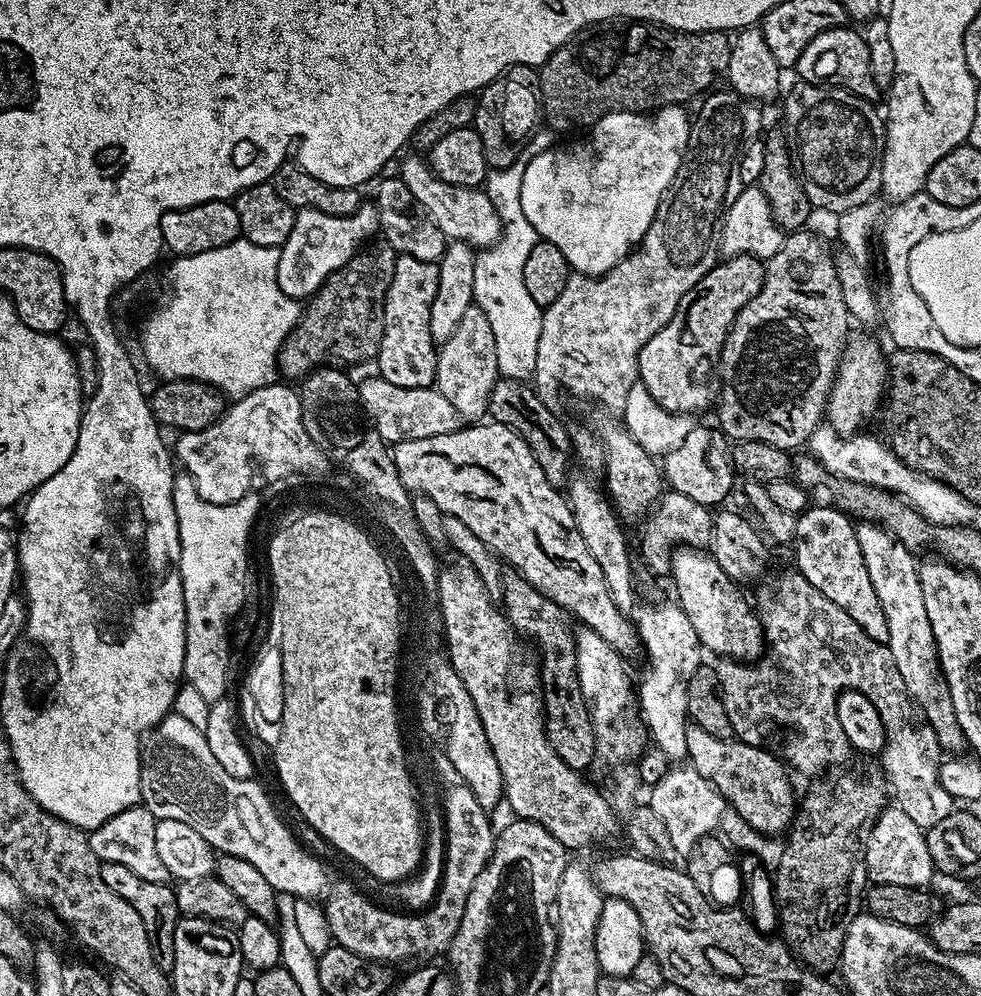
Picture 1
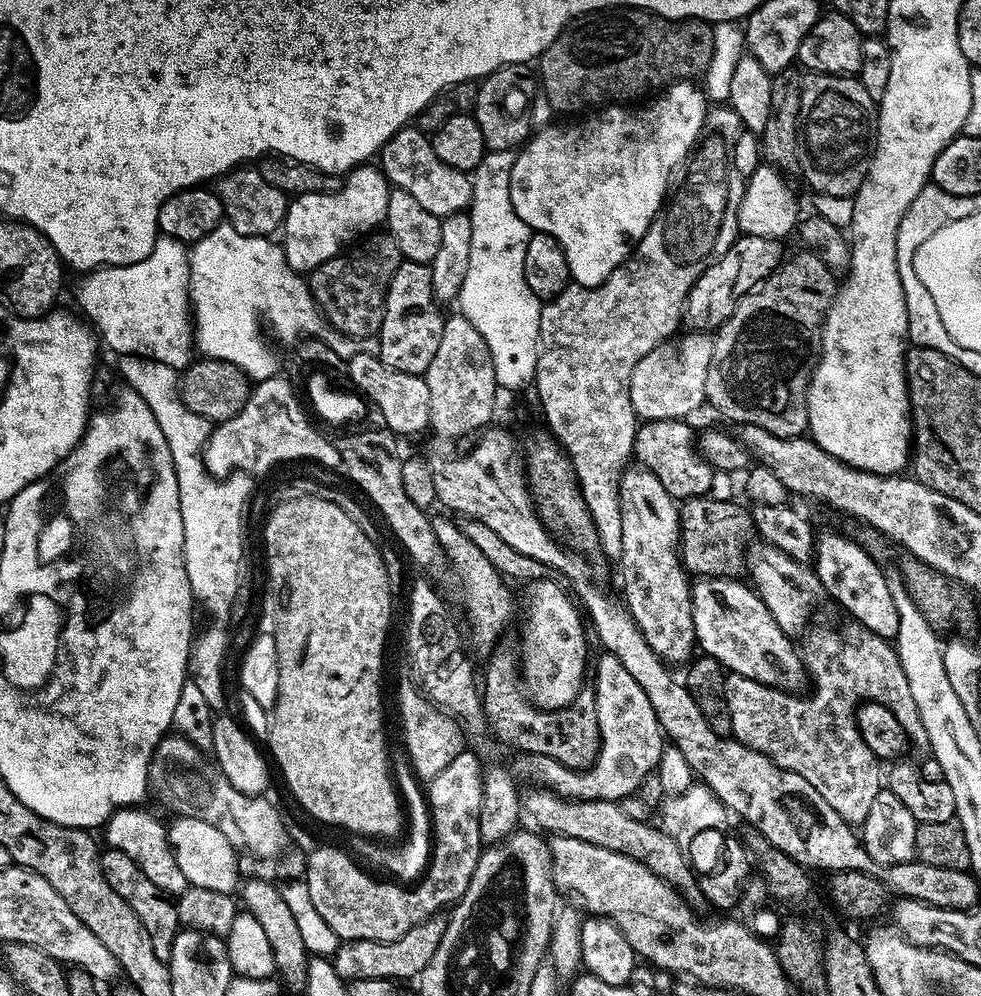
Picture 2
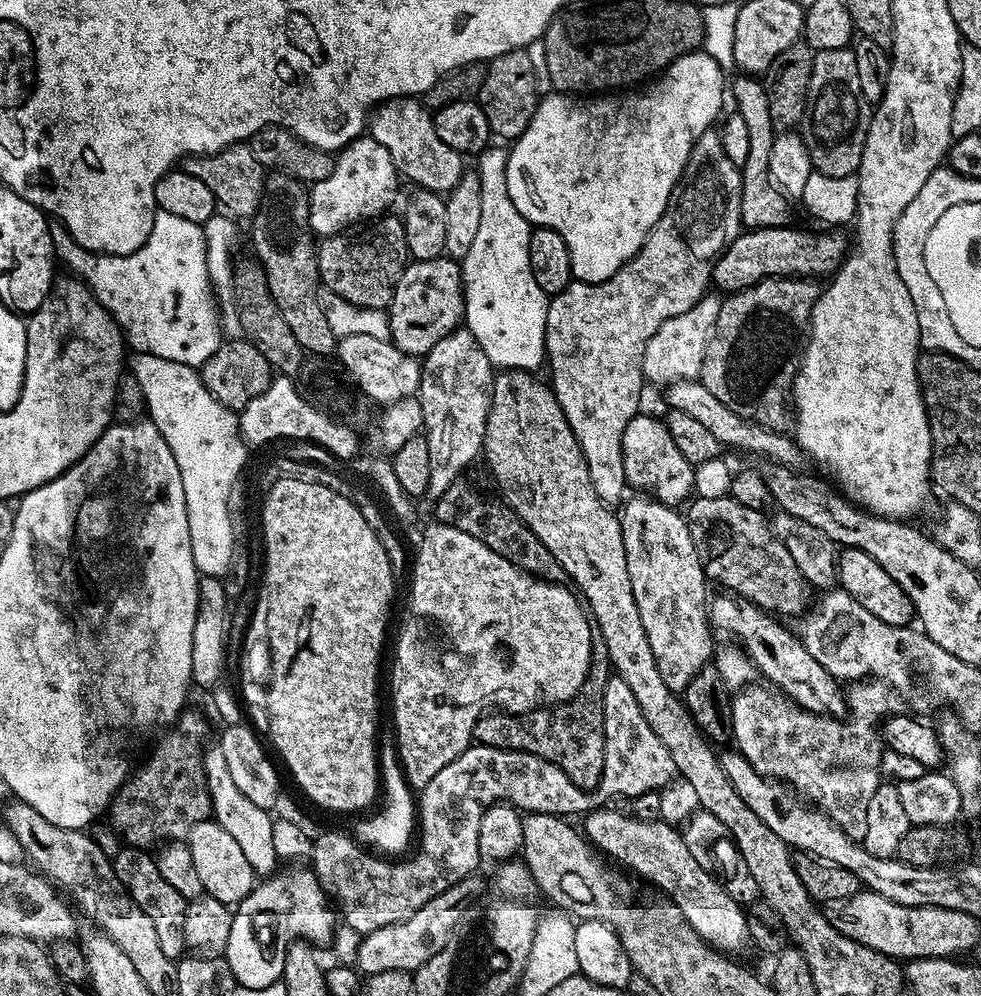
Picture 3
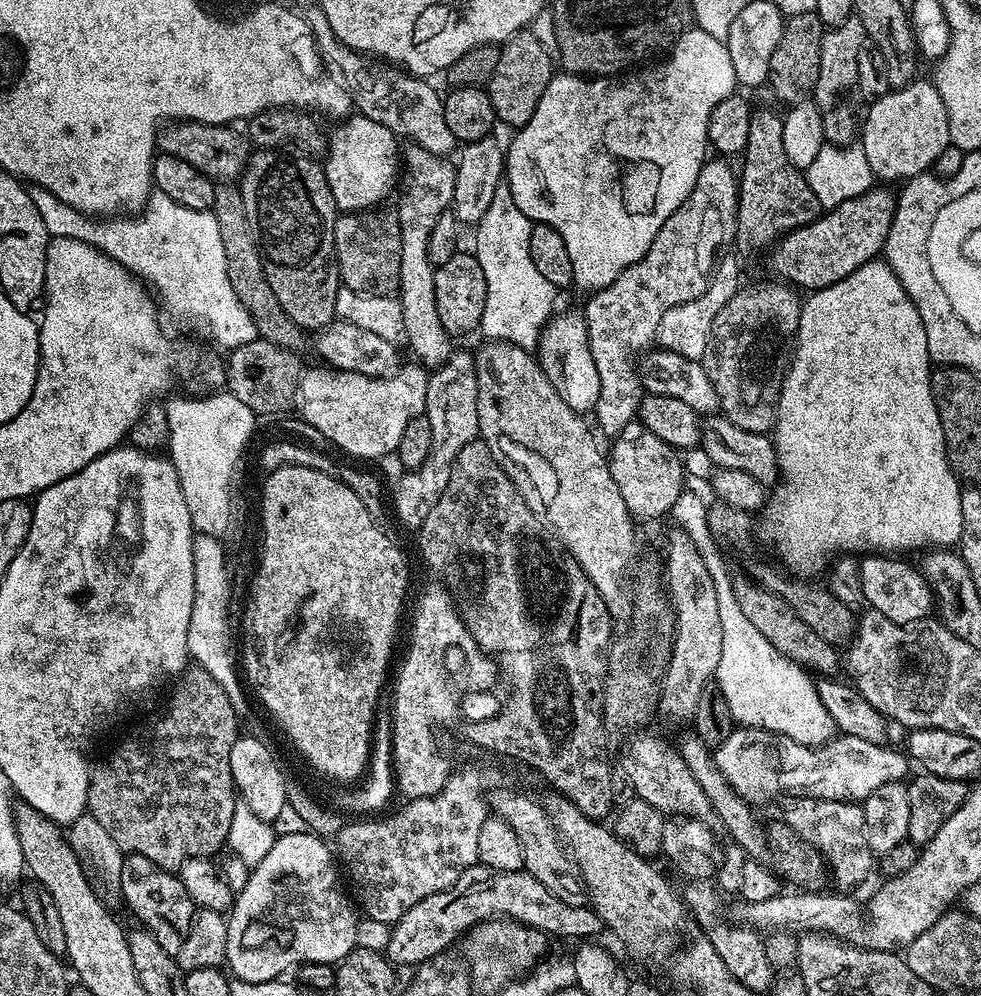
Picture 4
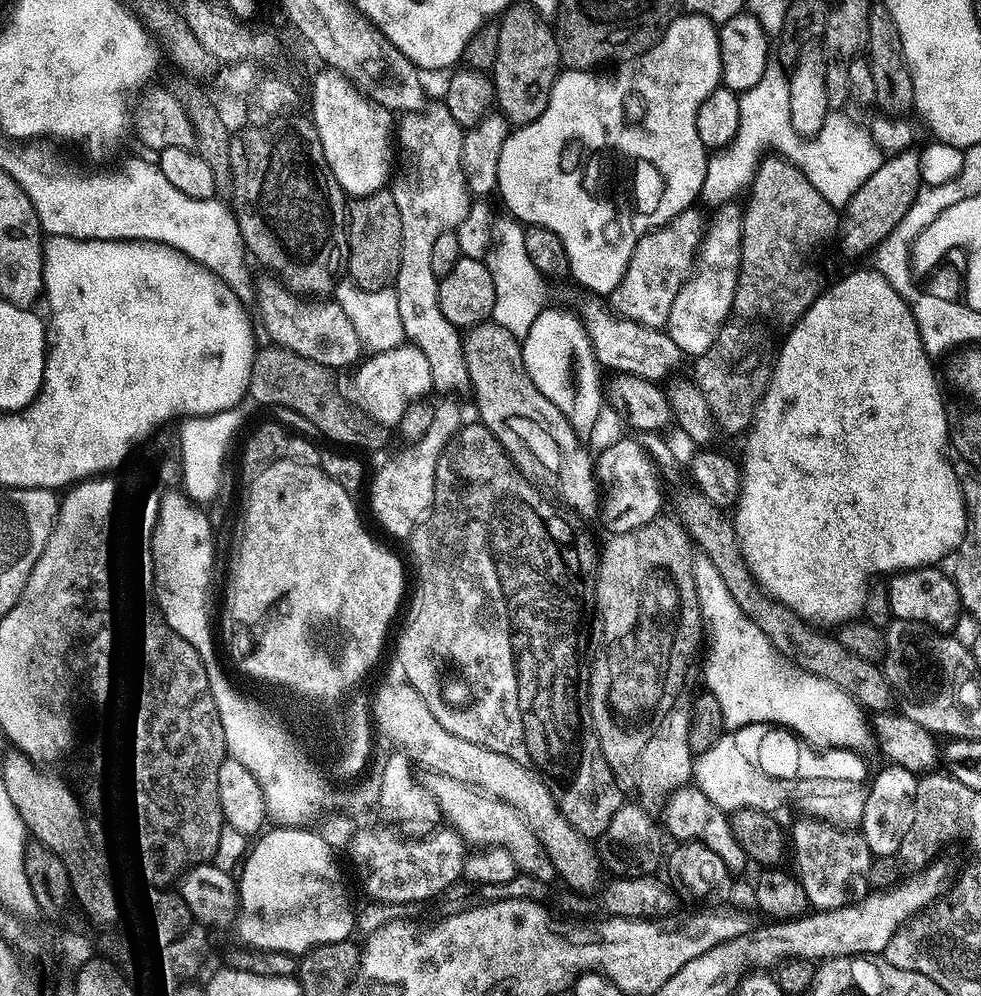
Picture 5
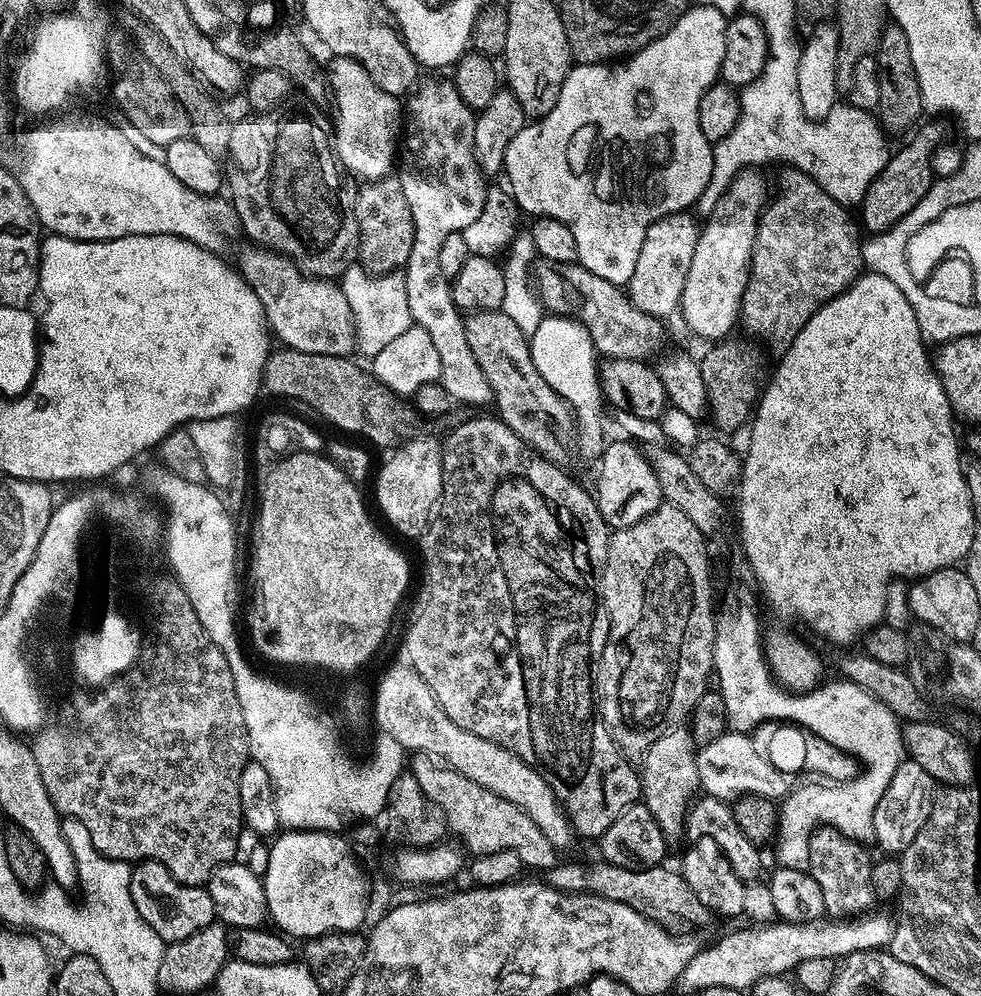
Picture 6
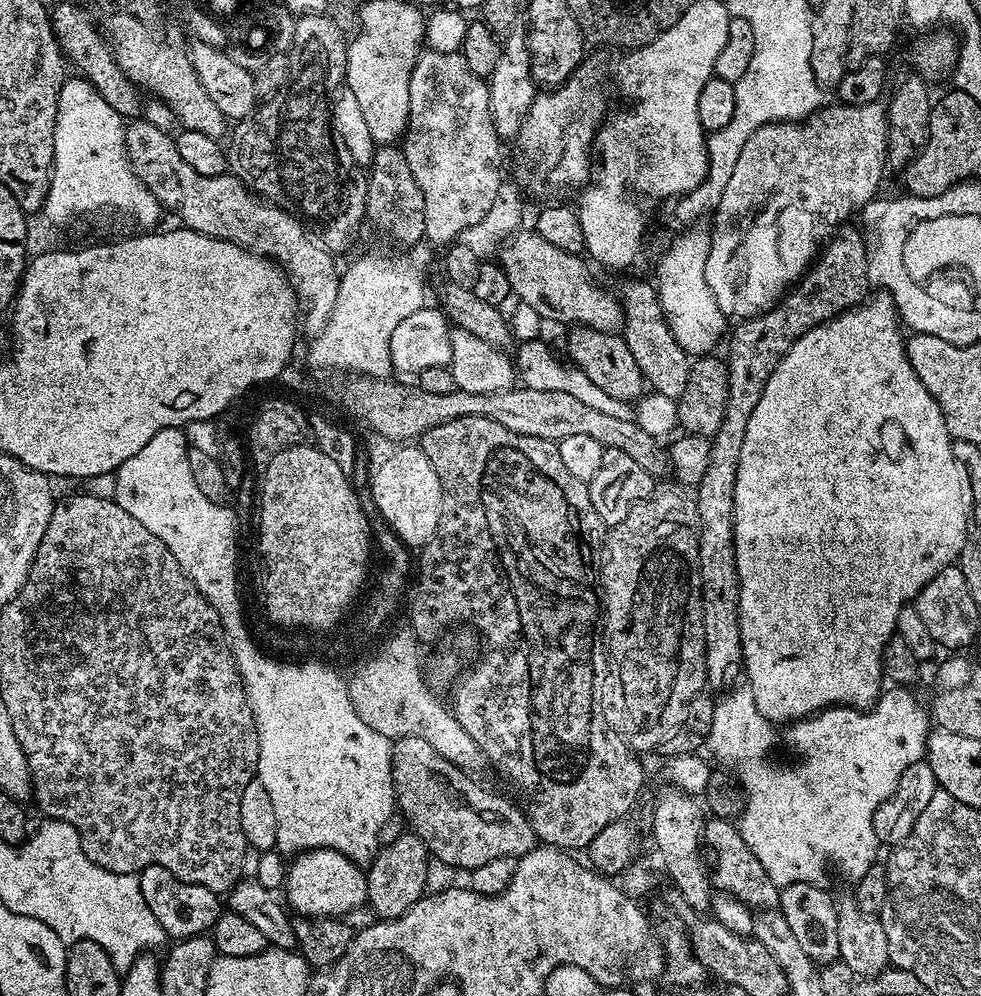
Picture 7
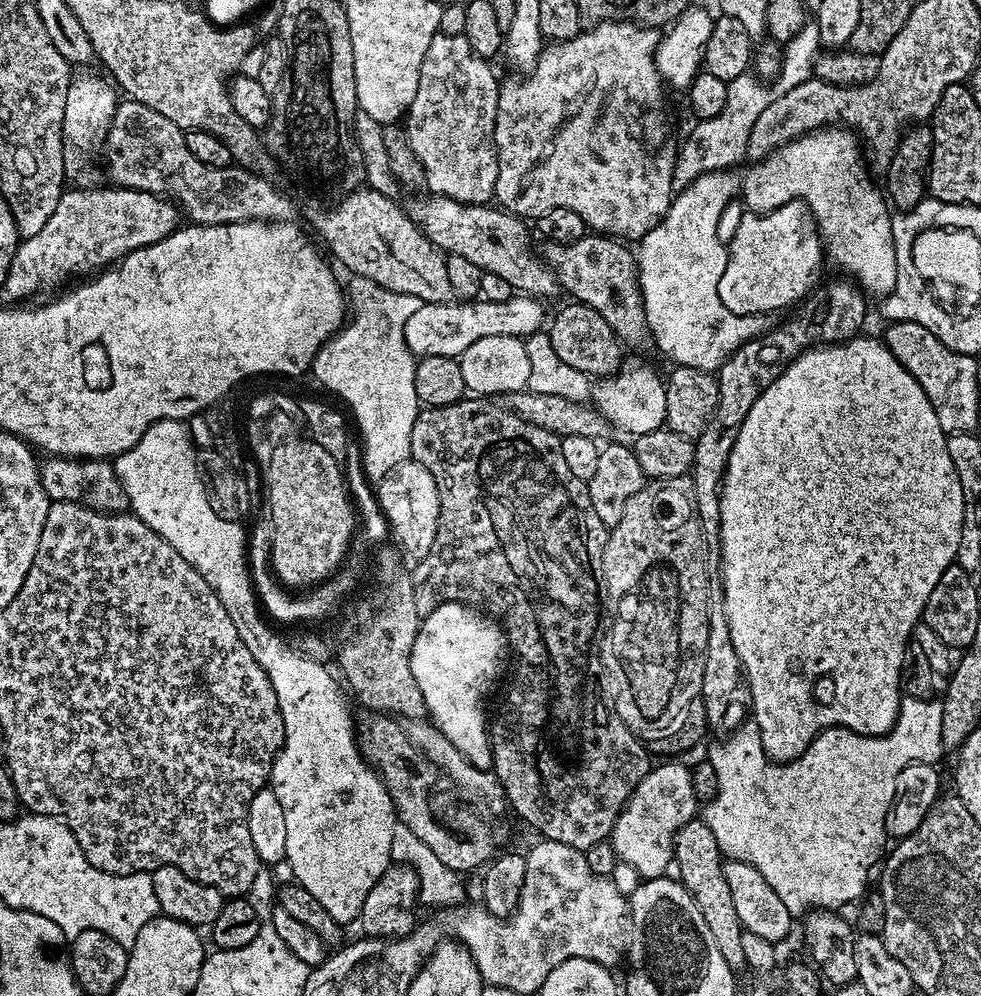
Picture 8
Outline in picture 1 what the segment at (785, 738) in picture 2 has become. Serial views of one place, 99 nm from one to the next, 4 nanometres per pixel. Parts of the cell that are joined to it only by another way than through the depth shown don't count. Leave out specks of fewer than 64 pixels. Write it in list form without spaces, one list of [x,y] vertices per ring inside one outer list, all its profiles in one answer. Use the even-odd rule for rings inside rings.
[[[789,570],[777,578],[772,596],[766,597],[760,608],[758,604],[758,615],[764,626],[764,655],[752,663],[724,658],[715,665],[720,697],[729,715],[732,733],[744,744],[760,744],[763,741],[762,726],[766,722],[790,727],[782,751],[783,759],[802,775],[814,776],[846,763],[854,754],[852,748],[844,748],[846,734],[838,721],[837,698],[841,692],[851,690],[866,694],[866,698],[874,702],[882,726],[888,724],[888,716],[892,716],[892,712],[900,712],[900,708],[904,708],[904,700],[909,697],[906,682],[902,682],[902,674],[898,674],[898,666],[894,666],[894,654],[890,654],[888,645],[870,638],[854,618],[845,616],[840,608],[833,608],[830,598],[814,590],[800,572]]]

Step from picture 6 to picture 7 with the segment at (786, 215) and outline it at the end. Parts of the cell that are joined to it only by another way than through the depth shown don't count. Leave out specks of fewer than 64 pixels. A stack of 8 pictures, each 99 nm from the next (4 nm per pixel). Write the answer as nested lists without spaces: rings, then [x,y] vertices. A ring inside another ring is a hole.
[[[844,226],[823,245],[813,265],[800,277],[791,290],[780,297],[777,304],[764,310],[758,316],[744,318],[740,324],[731,329],[727,337],[728,356],[728,401],[726,414],[722,418],[722,426],[711,436],[710,466],[706,466],[706,474],[702,474],[702,482],[695,485],[694,503],[698,514],[700,541],[698,542],[698,570],[700,571],[700,597],[702,598],[702,614],[704,615],[704,635],[708,641],[706,646],[706,676],[716,688],[723,684],[732,686],[737,683],[736,675],[741,675],[744,667],[744,655],[740,645],[740,579],[736,565],[736,547],[734,546],[734,482],[738,482],[738,457],[740,457],[740,440],[746,439],[746,426],[750,422],[750,414],[754,414],[754,406],[758,406],[758,398],[762,398],[762,390],[766,390],[766,382],[770,382],[770,374],[782,362],[784,355],[811,328],[833,320],[849,308],[863,304],[870,296],[868,282],[868,246],[861,229]]]

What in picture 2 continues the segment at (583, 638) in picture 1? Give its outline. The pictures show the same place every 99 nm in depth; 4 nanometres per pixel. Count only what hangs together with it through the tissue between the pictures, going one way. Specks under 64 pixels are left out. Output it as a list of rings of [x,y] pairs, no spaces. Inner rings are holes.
[[[607,654],[601,657],[596,664],[596,688],[594,688],[597,726],[600,731],[600,753],[597,754],[595,764],[590,768],[578,770],[564,768],[562,762],[538,753],[524,754],[519,757],[521,774],[526,779],[532,780],[528,782],[548,788],[569,800],[614,800],[619,802],[626,796],[639,793],[641,782],[659,768],[662,750],[666,747],[664,729],[661,728],[654,714],[654,706],[650,706],[650,698],[646,698],[646,690],[642,690],[642,686],[634,682],[634,674],[628,673],[626,666],[622,666],[618,658]]]

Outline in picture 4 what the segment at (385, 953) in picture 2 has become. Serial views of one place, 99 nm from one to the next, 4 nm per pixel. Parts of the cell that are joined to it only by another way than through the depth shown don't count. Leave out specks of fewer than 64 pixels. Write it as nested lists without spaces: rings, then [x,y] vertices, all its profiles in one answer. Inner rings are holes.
[[[480,870],[476,874],[473,880],[461,878],[454,888],[430,894],[430,898],[422,898],[418,906],[410,906],[404,917],[397,924],[391,925],[386,955],[393,965],[422,965],[435,956],[447,953],[447,948],[456,939],[459,941],[477,924],[497,918],[517,920],[528,928],[536,928],[549,938],[557,936],[560,940],[576,940],[575,942],[596,938],[599,932],[605,931],[604,919],[596,913],[595,908],[587,903],[570,906],[570,902],[562,902],[562,898],[550,894],[550,890],[546,890],[546,886],[542,886],[542,882],[538,882],[538,878],[534,878],[526,870]]]

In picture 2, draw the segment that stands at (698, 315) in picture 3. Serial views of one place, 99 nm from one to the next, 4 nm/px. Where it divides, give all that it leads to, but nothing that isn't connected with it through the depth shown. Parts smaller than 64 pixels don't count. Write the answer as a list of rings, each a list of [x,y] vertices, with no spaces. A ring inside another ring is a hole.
[[[685,331],[676,352],[669,346],[655,348],[630,374],[630,402],[641,421],[682,420],[705,403],[706,374],[710,370],[713,337],[708,332]]]

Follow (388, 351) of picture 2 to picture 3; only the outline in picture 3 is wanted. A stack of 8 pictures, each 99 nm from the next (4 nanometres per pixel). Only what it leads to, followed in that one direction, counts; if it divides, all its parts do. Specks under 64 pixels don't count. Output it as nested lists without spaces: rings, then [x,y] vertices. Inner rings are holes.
[[[447,255],[434,260],[412,260],[404,267],[387,309],[392,345],[408,356],[423,358],[446,334],[461,327],[464,318],[462,268]]]

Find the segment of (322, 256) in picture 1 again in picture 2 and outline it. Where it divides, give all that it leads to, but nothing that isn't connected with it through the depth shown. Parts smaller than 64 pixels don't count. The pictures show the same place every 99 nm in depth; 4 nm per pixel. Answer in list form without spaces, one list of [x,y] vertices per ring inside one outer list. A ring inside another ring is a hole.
[[[367,163],[347,173],[336,192],[311,192],[291,197],[282,225],[282,247],[288,265],[294,272],[311,274],[365,234],[379,229],[376,227],[386,221],[389,191],[388,177],[379,167]]]

